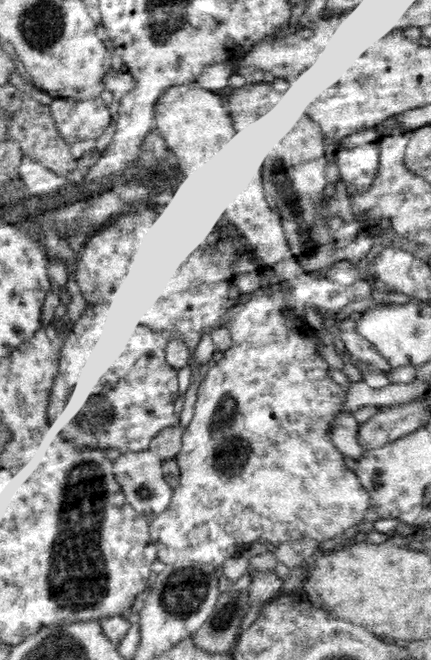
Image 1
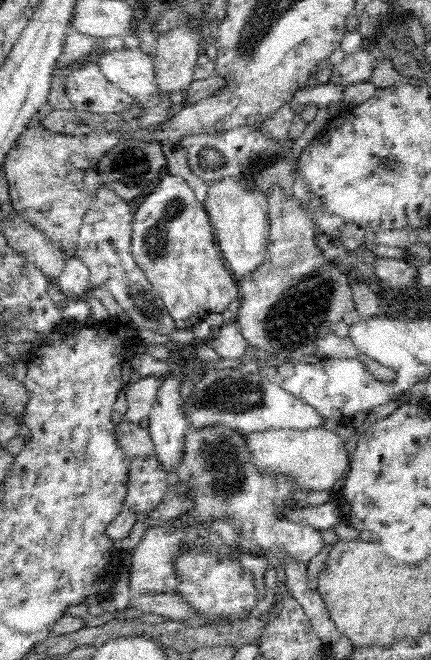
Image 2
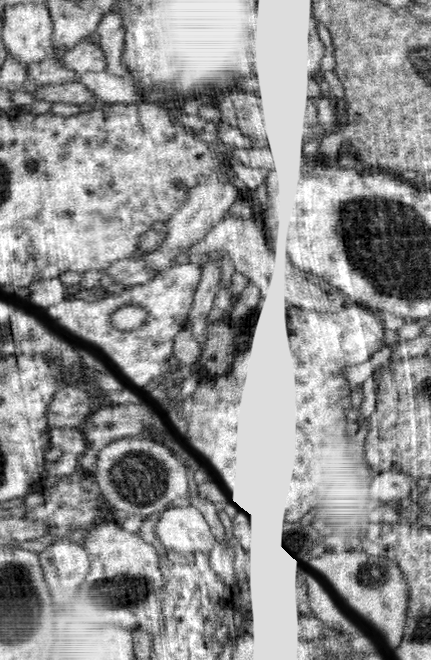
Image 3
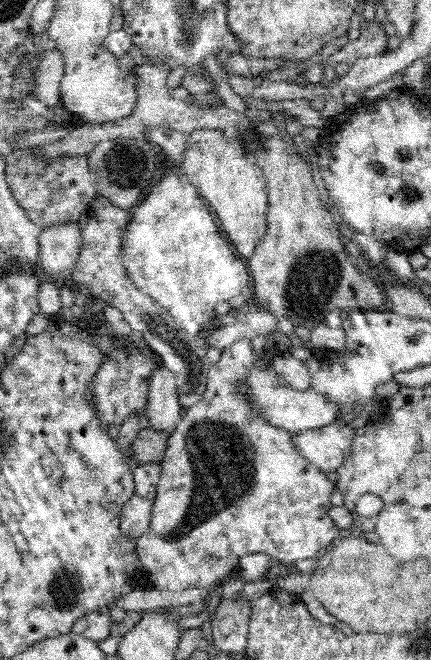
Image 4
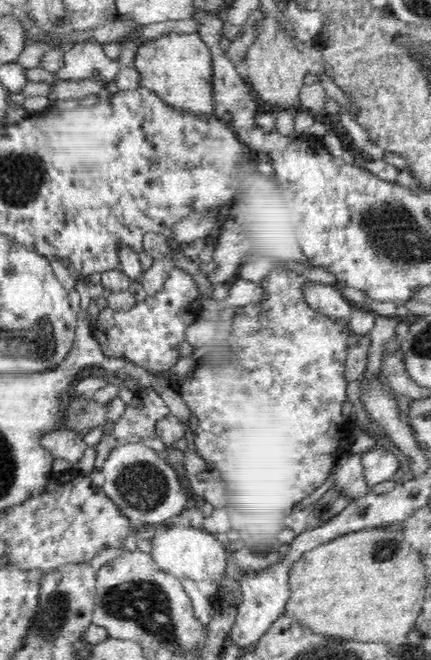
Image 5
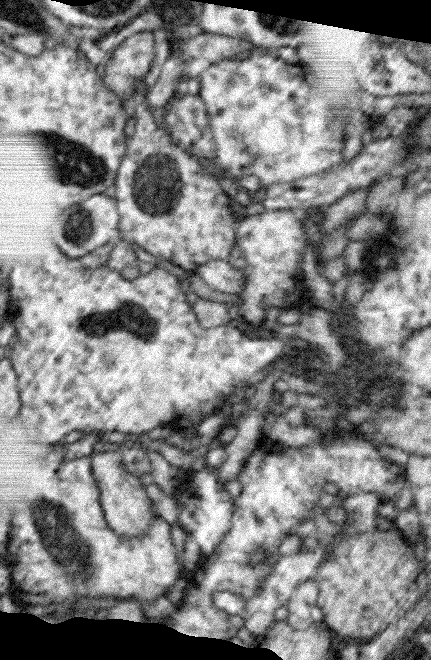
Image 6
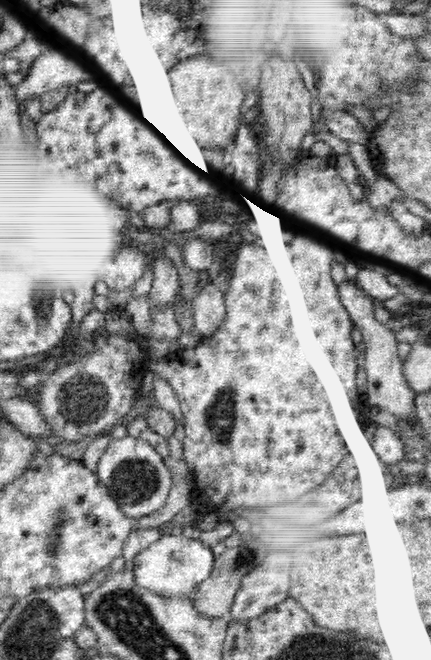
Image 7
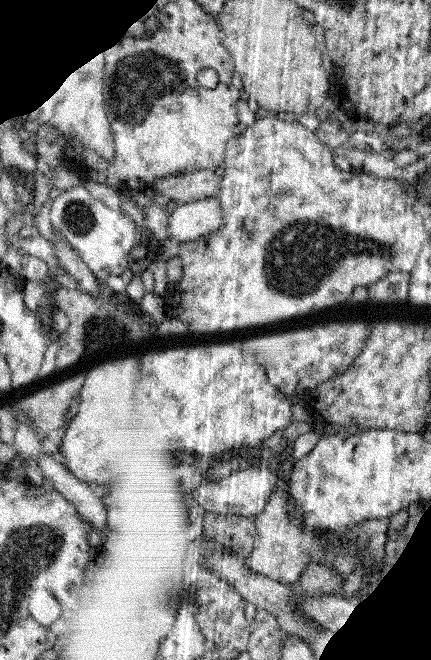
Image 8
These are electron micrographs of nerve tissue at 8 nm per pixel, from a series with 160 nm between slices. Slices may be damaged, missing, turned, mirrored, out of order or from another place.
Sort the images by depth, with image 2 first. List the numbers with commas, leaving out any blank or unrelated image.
2, 4, 8, 1, 6, 7, 5, 3

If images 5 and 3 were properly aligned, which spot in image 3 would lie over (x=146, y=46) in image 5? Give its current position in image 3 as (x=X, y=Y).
(x=123, y=57)

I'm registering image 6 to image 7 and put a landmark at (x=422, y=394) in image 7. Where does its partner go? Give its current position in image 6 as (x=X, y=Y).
(x=100, y=499)

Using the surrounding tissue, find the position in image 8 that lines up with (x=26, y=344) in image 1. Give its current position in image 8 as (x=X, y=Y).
(x=359, y=421)

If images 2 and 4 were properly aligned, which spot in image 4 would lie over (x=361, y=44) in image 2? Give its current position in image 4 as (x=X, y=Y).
(x=358, y=51)

